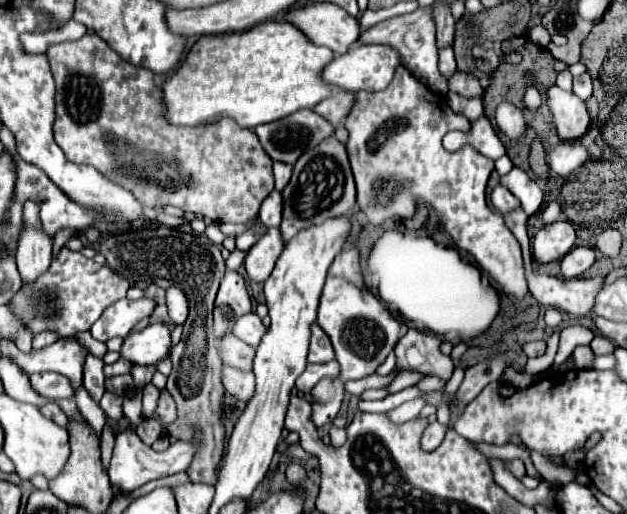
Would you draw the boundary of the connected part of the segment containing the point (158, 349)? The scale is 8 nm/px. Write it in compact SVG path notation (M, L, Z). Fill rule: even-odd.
M156 322L156 324L148 324L142 332L134 332L126 336L120 354L128 358L132 364L150 366L166 358L170 346L172 346L170 328L162 322Z

